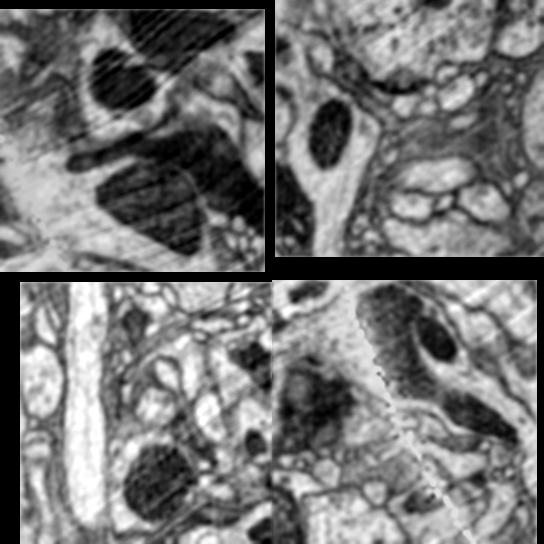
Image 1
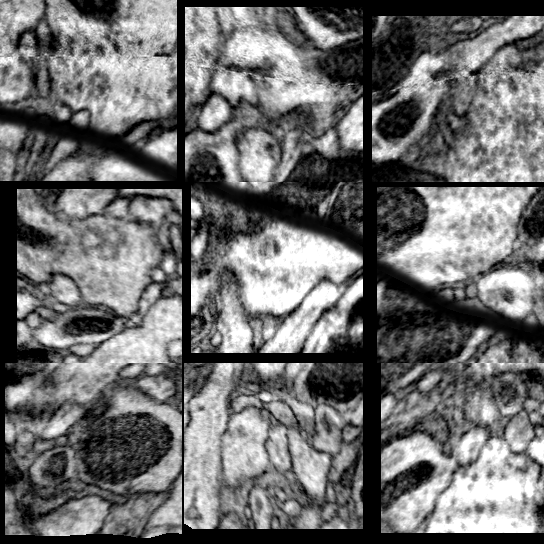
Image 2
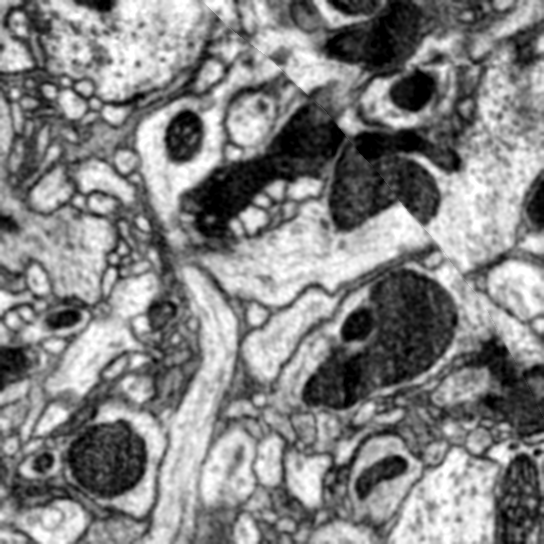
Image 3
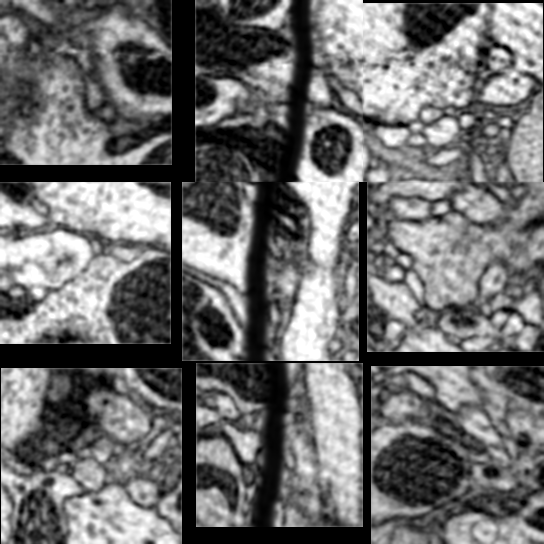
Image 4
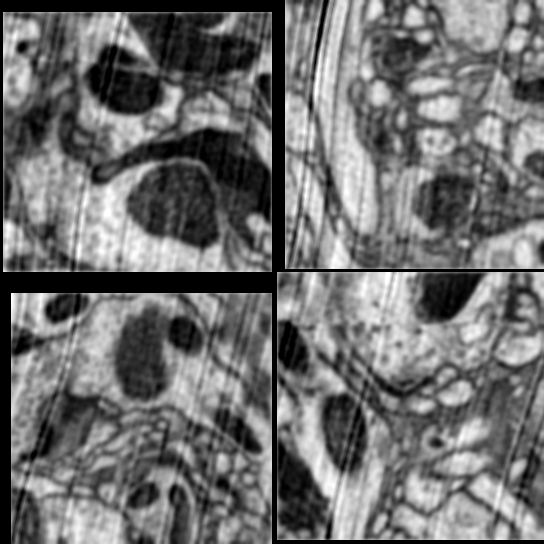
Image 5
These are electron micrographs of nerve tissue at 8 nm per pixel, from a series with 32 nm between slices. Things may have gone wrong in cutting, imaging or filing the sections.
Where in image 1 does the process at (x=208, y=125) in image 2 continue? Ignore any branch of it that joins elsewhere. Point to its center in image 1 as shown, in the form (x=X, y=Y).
(x=321, y=53)

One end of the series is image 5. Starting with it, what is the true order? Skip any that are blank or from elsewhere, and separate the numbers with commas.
5, 1, 4, 3, 2

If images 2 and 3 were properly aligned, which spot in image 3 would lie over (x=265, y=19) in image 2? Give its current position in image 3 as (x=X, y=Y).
(x=283, y=10)

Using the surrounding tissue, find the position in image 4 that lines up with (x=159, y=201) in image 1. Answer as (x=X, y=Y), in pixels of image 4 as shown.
(x=217, y=181)

